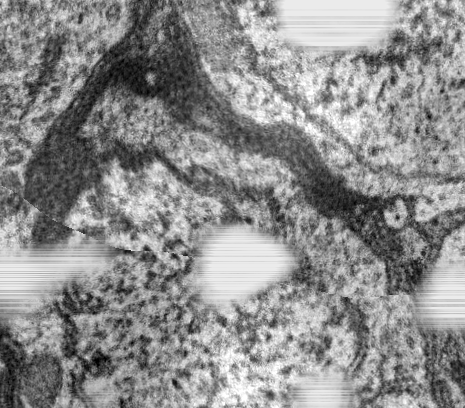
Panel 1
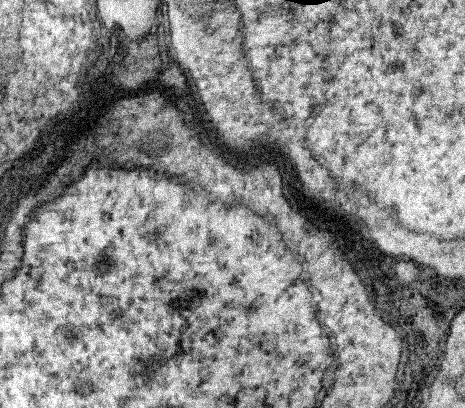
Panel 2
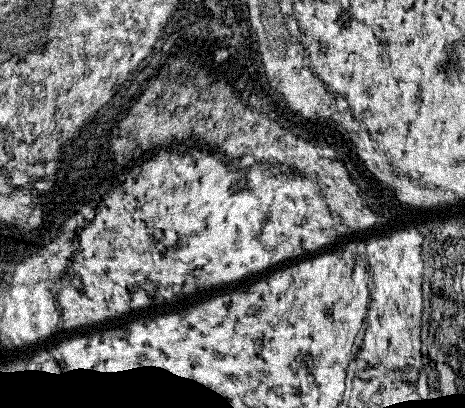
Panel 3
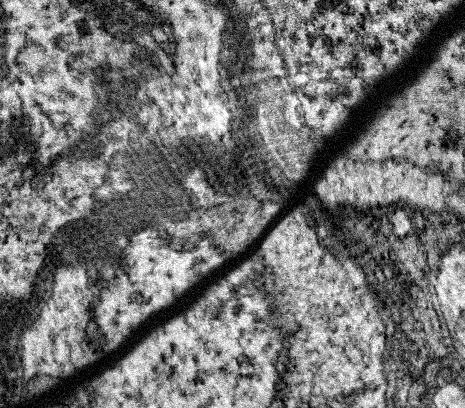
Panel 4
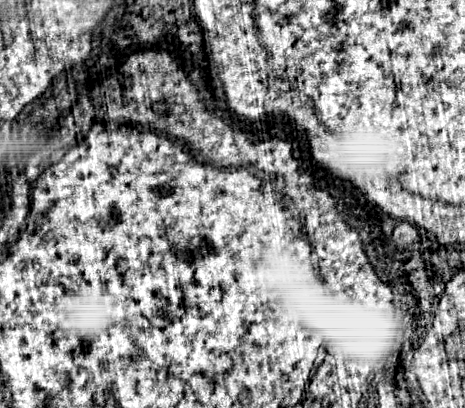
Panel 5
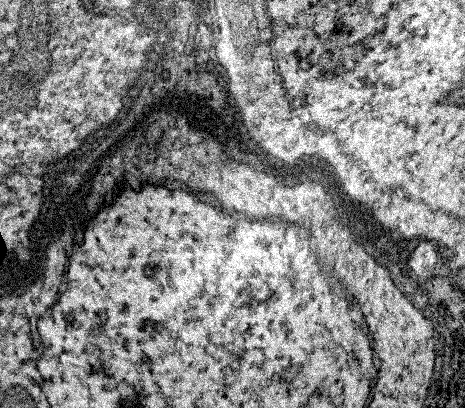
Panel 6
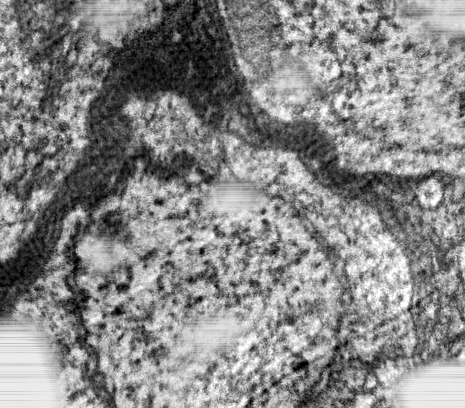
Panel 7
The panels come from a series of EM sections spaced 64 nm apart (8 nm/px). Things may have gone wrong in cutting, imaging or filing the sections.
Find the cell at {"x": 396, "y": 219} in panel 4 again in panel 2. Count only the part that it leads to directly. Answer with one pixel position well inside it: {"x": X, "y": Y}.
{"x": 408, "y": 271}

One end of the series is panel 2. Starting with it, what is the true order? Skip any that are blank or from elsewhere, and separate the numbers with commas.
2, 5, 6, 3, 1, 7, 4

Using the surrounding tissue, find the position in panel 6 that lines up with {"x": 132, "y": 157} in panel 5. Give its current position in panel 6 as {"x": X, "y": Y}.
{"x": 163, "y": 208}

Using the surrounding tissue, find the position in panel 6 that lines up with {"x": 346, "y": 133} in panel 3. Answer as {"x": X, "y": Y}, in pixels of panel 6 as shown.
{"x": 330, "y": 170}

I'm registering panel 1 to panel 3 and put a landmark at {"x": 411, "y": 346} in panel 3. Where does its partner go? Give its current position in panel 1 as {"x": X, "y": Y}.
{"x": 420, "y": 366}

